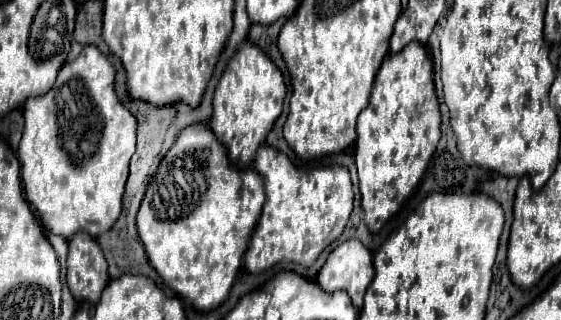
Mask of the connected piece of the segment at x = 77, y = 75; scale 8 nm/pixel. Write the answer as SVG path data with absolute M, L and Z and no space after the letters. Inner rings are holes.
M85 45L77 59L61 67L55 85L49 93L25 101L25 129L19 143L21 181L27 203L39 215L45 229L71 237L79 229L97 237L113 227L121 213L121 199L129 175L129 161L135 153L137 121L121 103L115 91L115 67L93 45ZM93 117L101 125L91 125Z

